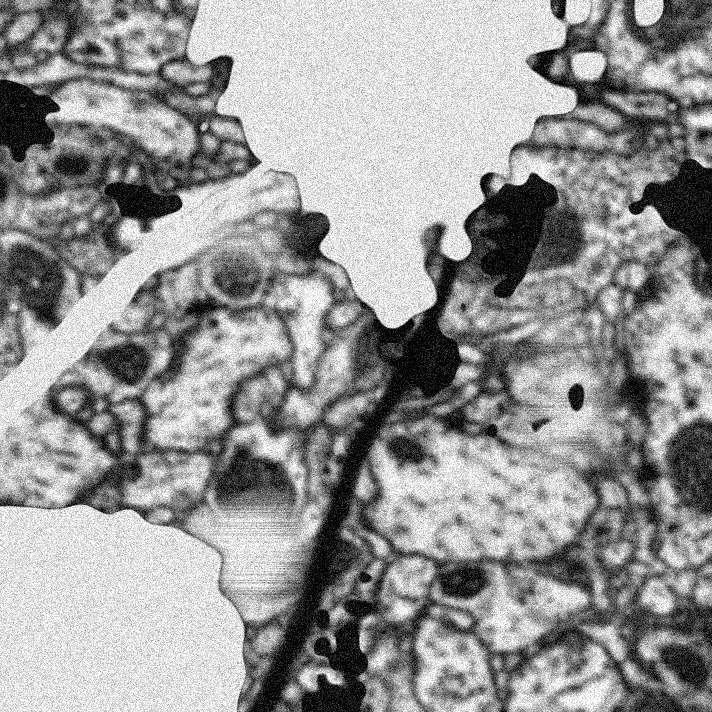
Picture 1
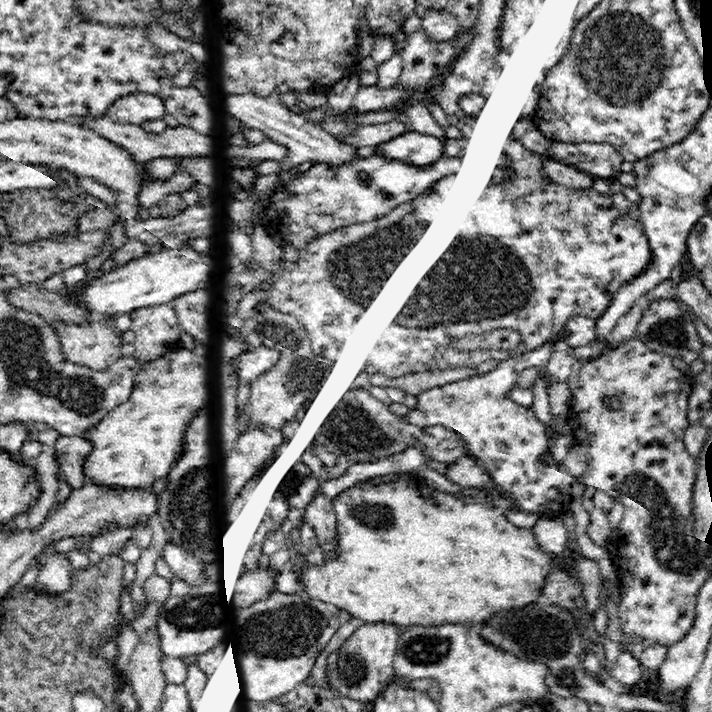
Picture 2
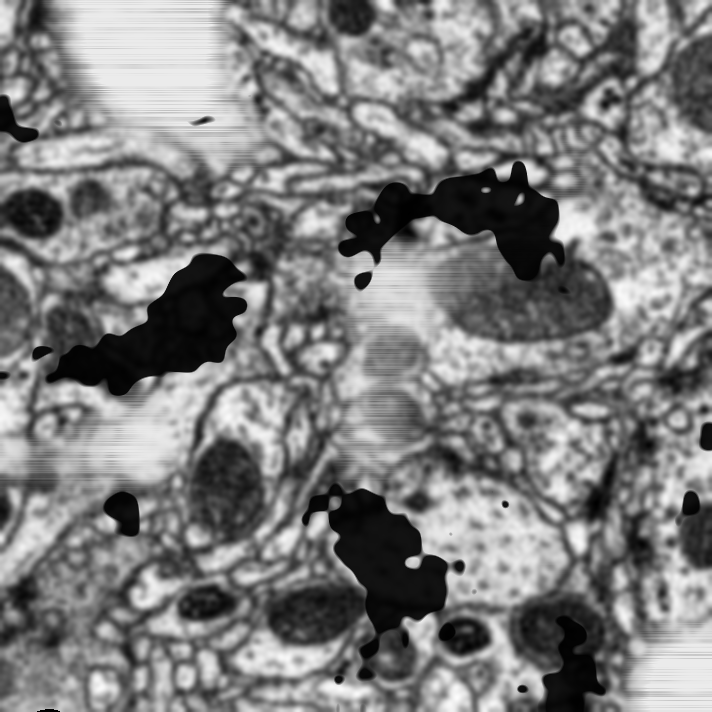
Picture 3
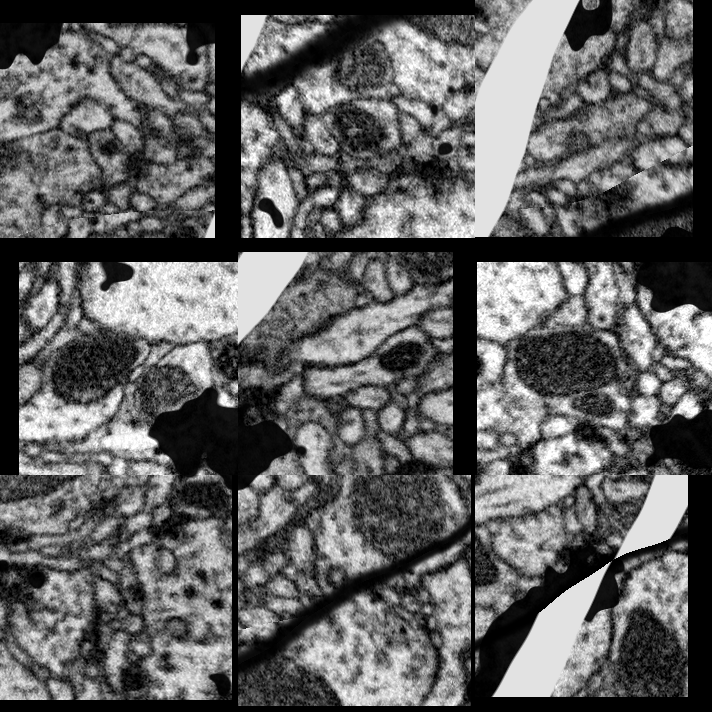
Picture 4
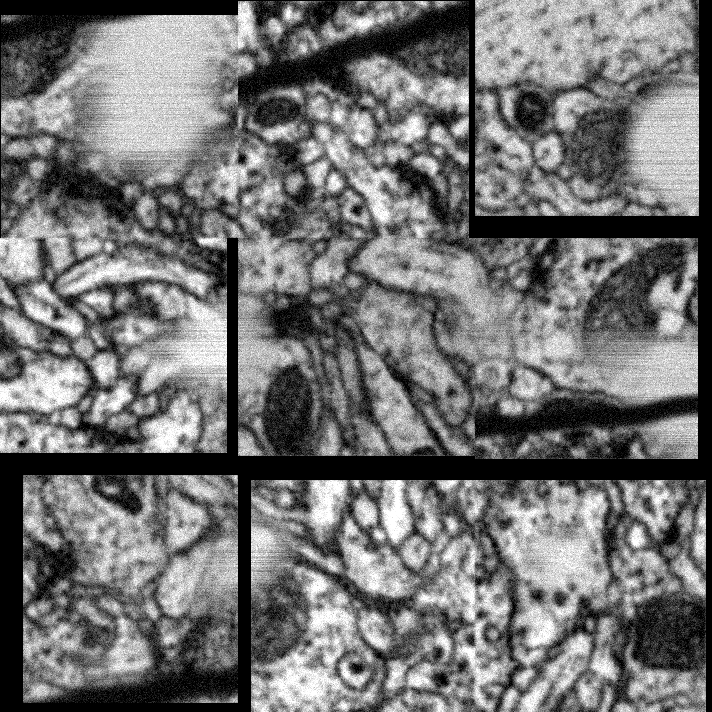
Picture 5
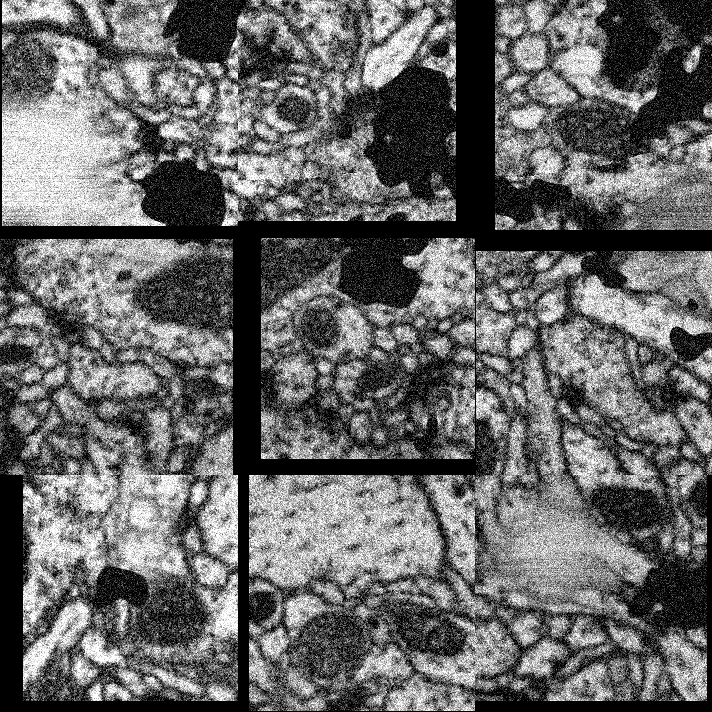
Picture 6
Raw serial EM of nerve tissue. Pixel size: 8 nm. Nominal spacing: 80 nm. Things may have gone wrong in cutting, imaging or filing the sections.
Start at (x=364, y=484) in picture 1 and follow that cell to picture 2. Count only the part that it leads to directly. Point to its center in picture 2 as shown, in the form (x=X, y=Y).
(x=321, y=514)

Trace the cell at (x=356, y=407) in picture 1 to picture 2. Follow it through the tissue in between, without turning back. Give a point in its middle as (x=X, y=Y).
(x=256, y=446)

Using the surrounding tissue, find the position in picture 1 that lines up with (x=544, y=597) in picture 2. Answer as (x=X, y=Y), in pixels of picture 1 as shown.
(x=571, y=529)

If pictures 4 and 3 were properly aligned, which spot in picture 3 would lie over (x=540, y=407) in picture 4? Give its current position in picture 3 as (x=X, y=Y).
(x=533, y=675)

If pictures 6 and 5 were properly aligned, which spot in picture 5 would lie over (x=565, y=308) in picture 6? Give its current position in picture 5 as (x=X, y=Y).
(x=377, y=274)

